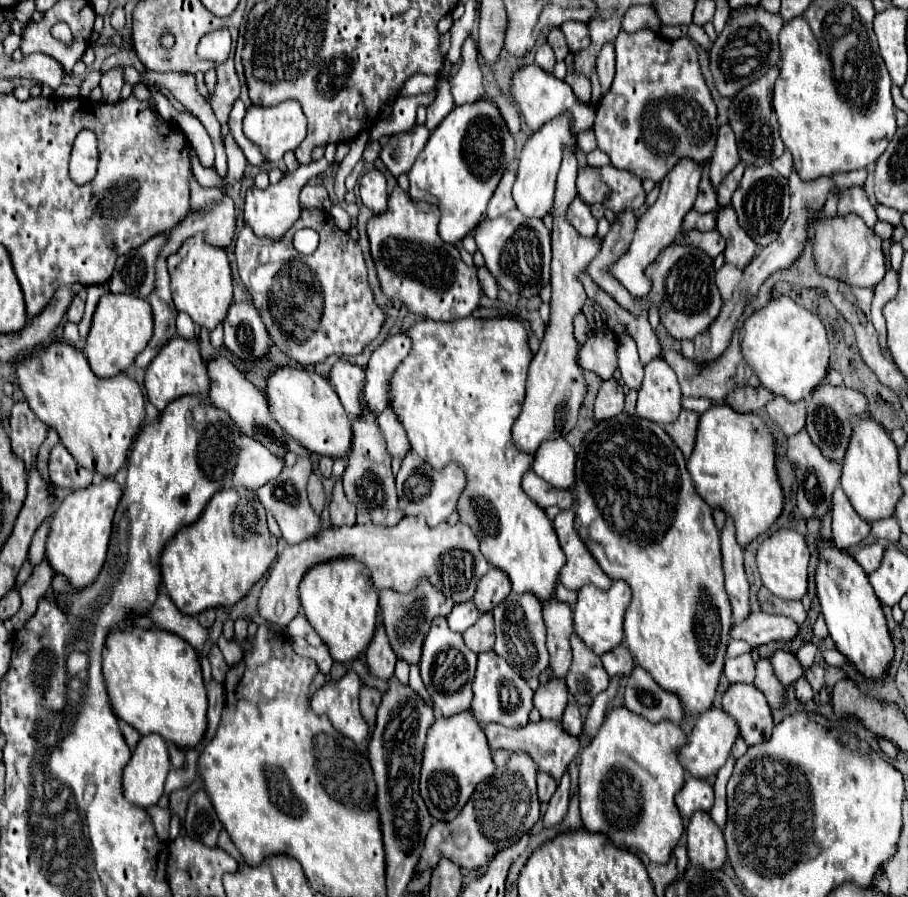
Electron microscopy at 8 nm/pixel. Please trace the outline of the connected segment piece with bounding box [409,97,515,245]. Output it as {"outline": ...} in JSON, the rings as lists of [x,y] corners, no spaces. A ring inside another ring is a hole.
{"outline":[[[483,97],[471,105],[455,107],[431,133],[425,149],[409,171],[409,193],[413,199],[425,199],[439,207],[441,219],[437,233],[445,243],[457,245],[479,221],[487,217],[487,203],[501,179],[505,167],[515,159],[515,143],[505,127],[501,113]]]}

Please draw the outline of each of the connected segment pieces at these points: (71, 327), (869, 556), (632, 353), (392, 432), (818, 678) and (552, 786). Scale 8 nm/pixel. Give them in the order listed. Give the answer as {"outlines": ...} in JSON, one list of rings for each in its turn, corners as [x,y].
{"outlines":[[[[67,323],[67,325],[63,327],[63,335],[65,335],[65,341],[67,341],[67,343],[71,343],[71,345],[77,347],[77,349],[83,349],[83,341],[81,341],[81,337],[79,337],[79,331],[77,331],[77,325],[75,325],[75,323]]],[[[873,543],[873,545],[865,545],[861,547],[857,553],[855,553],[855,561],[863,567],[863,571],[869,575],[873,573],[879,565],[881,565],[881,559],[883,559],[883,545],[881,543]]],[[[621,333],[617,337],[617,343],[619,343],[617,355],[619,355],[619,371],[621,371],[621,377],[623,377],[623,381],[625,381],[625,385],[629,389],[639,391],[639,387],[643,383],[643,363],[639,359],[635,341],[629,335]]],[[[389,407],[381,413],[381,417],[377,417],[379,427],[383,431],[383,437],[387,441],[389,453],[397,455],[397,457],[405,457],[405,453],[409,451],[409,443],[407,443],[407,433],[403,429],[401,423],[397,423],[397,415],[393,411],[389,411]]],[[[815,663],[815,665],[805,673],[805,679],[811,683],[813,691],[819,693],[821,687],[823,687],[823,667],[819,667],[819,665]]],[[[539,771],[537,773],[537,797],[539,797],[539,801],[547,803],[549,797],[555,793],[555,789],[557,789],[557,783],[553,781],[553,777]]]]}

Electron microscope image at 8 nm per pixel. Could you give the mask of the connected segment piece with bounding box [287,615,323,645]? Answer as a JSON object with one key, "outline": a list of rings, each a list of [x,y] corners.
{"outline":[[[297,615],[297,617],[287,625],[287,631],[289,631],[289,635],[307,639],[307,643],[311,643],[311,645],[323,645],[321,637],[319,637],[317,631],[309,625],[309,621],[307,621],[305,615]]]}

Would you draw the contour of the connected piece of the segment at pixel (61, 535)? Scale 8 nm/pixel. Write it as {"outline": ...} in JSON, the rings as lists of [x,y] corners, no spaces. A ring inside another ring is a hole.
{"outline":[[[101,479],[85,489],[69,493],[51,515],[51,529],[45,545],[45,559],[55,575],[63,575],[73,589],[85,589],[101,571],[107,555],[113,515],[123,489],[113,479]]]}

